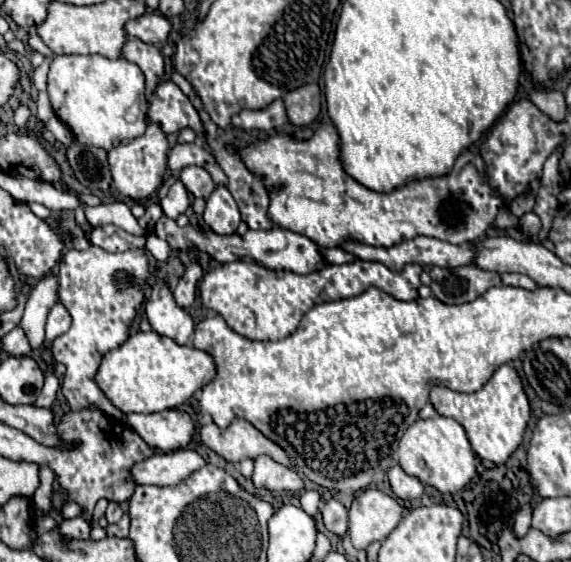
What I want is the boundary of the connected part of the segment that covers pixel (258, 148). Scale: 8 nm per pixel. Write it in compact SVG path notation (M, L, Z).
M320 123L314 137L308 141L296 141L290 135L274 135L252 143L250 147L242 149L240 155L246 167L264 179L266 187L272 189L276 185L282 185L282 189L274 191L270 197L270 219L278 227L306 235L320 247L340 247L346 239L354 239L374 247L392 247L418 235L436 237L452 245L468 245L486 237L488 227L496 219L498 211L504 207L504 199L496 195L494 189L488 185L482 157L470 151L460 153L454 169L446 177L412 181L392 193L376 193L360 185L344 171L340 161L340 135L332 123Z

